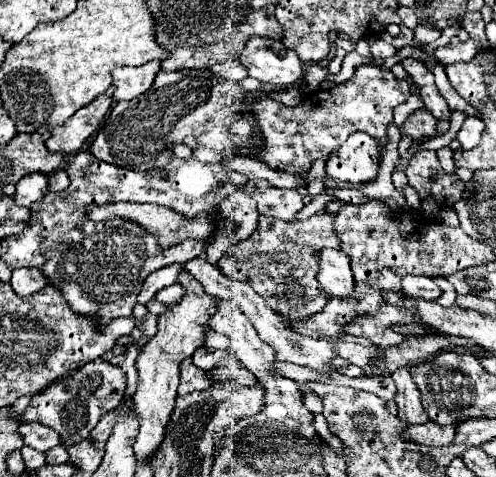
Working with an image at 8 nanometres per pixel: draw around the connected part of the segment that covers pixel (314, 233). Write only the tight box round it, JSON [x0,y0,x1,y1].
[221,211,339,321]

